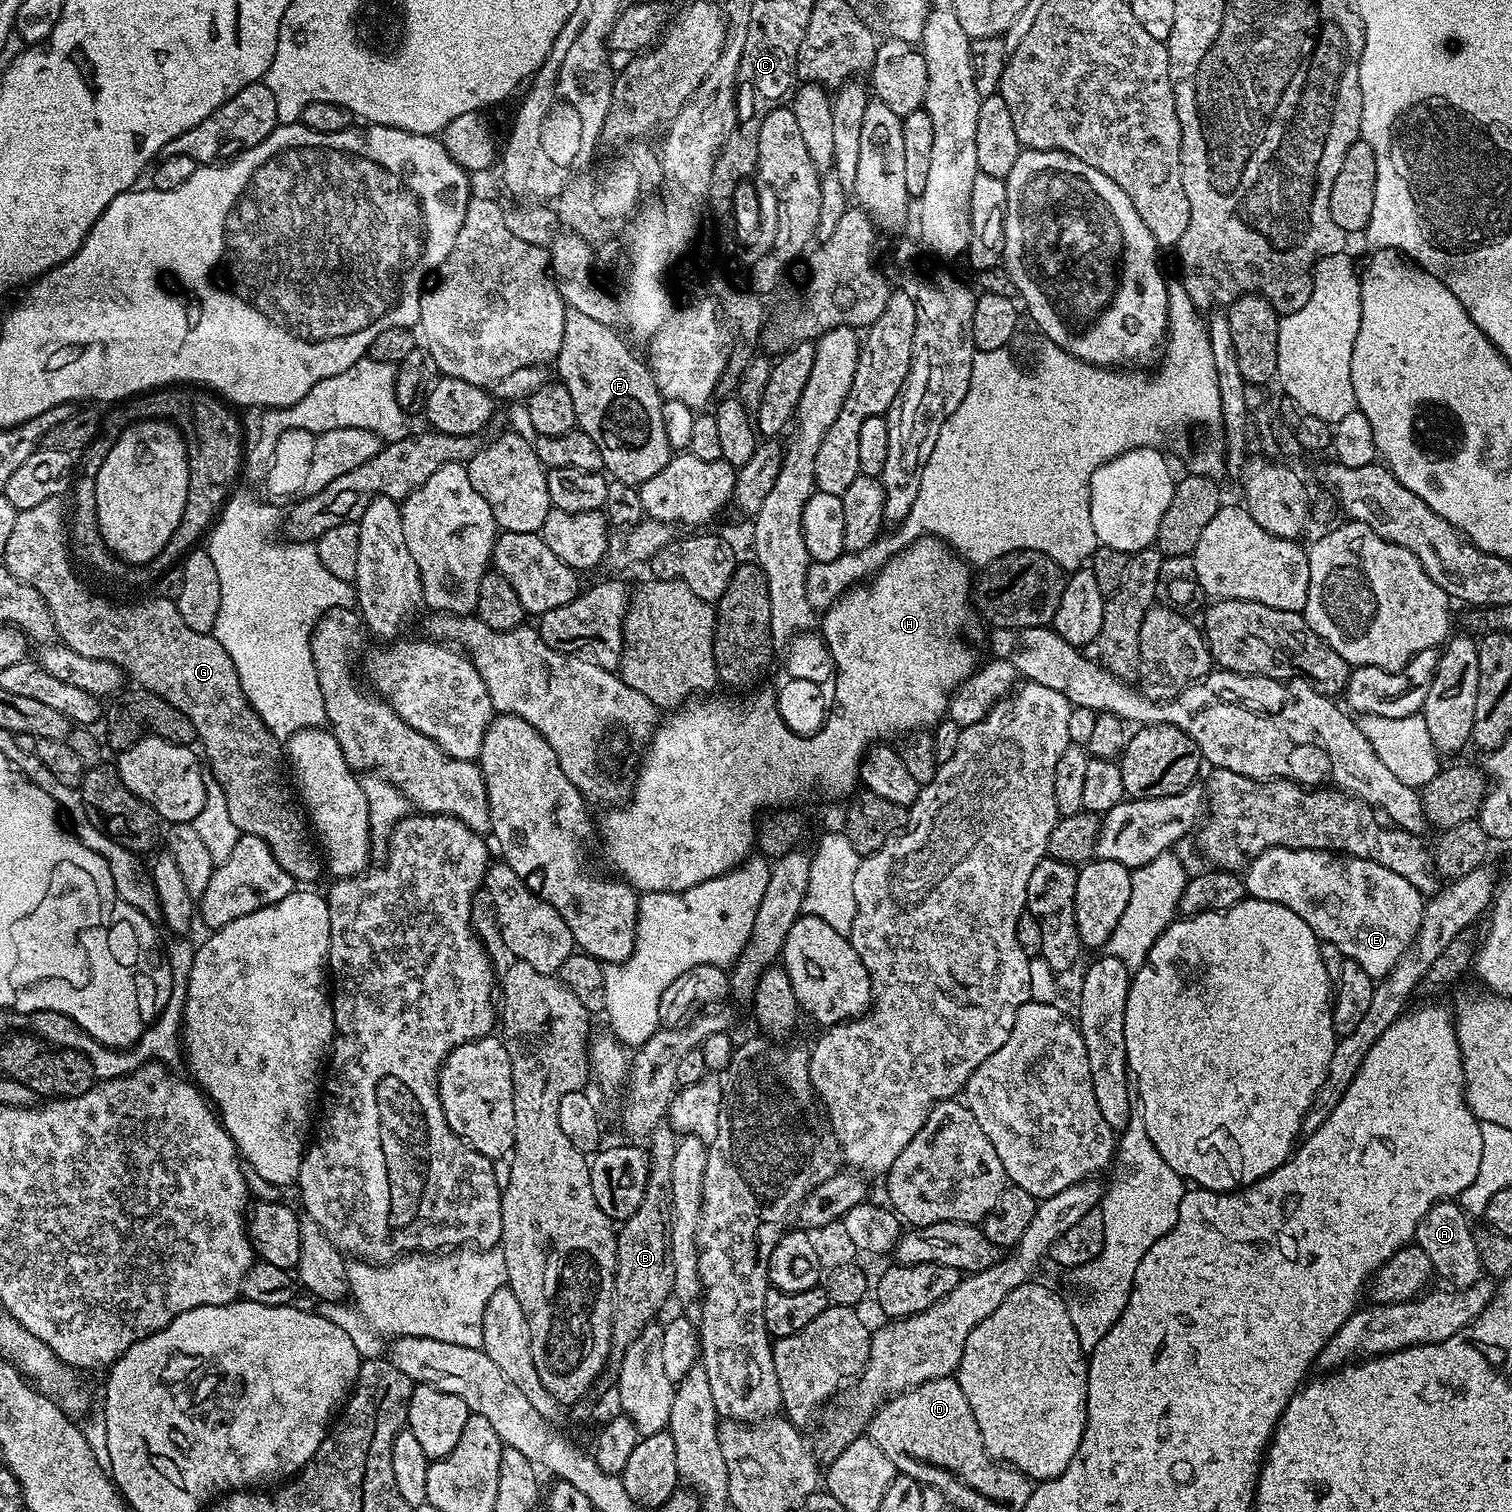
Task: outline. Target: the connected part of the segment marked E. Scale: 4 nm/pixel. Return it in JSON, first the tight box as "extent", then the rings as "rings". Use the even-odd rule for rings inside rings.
{"extent":[1242,848,1426,978],"rings":[[[1271,848],[1266,850],[1262,854],[1258,854],[1258,858],[1252,860],[1252,863],[1248,865],[1243,873],[1242,879],[1244,891],[1251,899],[1278,902],[1278,906],[1286,906],[1286,910],[1294,910],[1294,914],[1298,914],[1298,918],[1302,918],[1302,922],[1306,922],[1306,926],[1310,926],[1310,930],[1314,930],[1317,940],[1338,946],[1345,958],[1358,962],[1358,966],[1362,966],[1362,970],[1366,970],[1366,974],[1370,974],[1373,978],[1385,976],[1391,970],[1392,964],[1396,963],[1402,952],[1410,946],[1415,935],[1418,934],[1426,903],[1425,897],[1414,886],[1410,886],[1410,882],[1406,882],[1406,878],[1394,874],[1394,870],[1386,870],[1386,866],[1378,866],[1378,862],[1358,860],[1343,854],[1319,852],[1309,848]]]}

